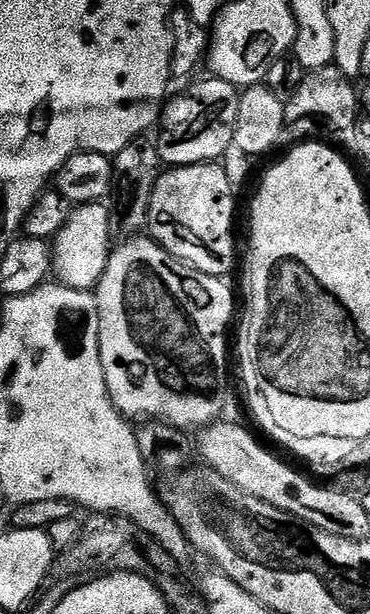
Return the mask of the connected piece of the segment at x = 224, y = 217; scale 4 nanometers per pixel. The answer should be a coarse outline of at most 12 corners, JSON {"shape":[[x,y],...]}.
{"shape":[[222,165],[160,173],[150,237],[214,278],[235,266]]}

